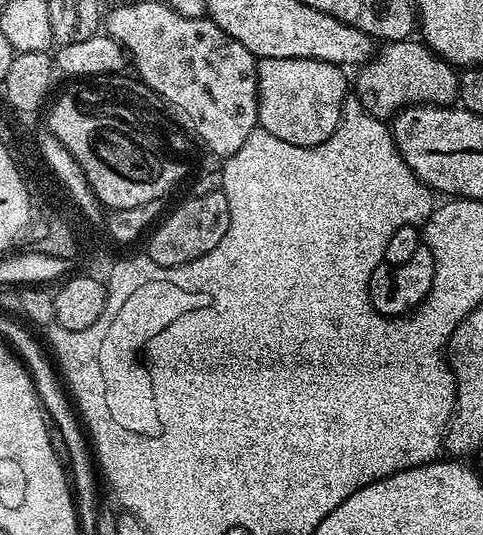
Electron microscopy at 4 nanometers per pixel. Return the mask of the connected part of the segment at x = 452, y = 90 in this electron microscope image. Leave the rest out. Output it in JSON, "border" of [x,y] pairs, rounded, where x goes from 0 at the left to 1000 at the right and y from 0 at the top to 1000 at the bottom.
{"border":[[[857,69],[787,84],[770,108],[741,125],[737,138],[743,140],[731,146],[733,181],[747,187],[766,213],[795,224],[824,213],[836,198],[923,198],[950,181],[952,133],[901,99],[882,79]]]}

